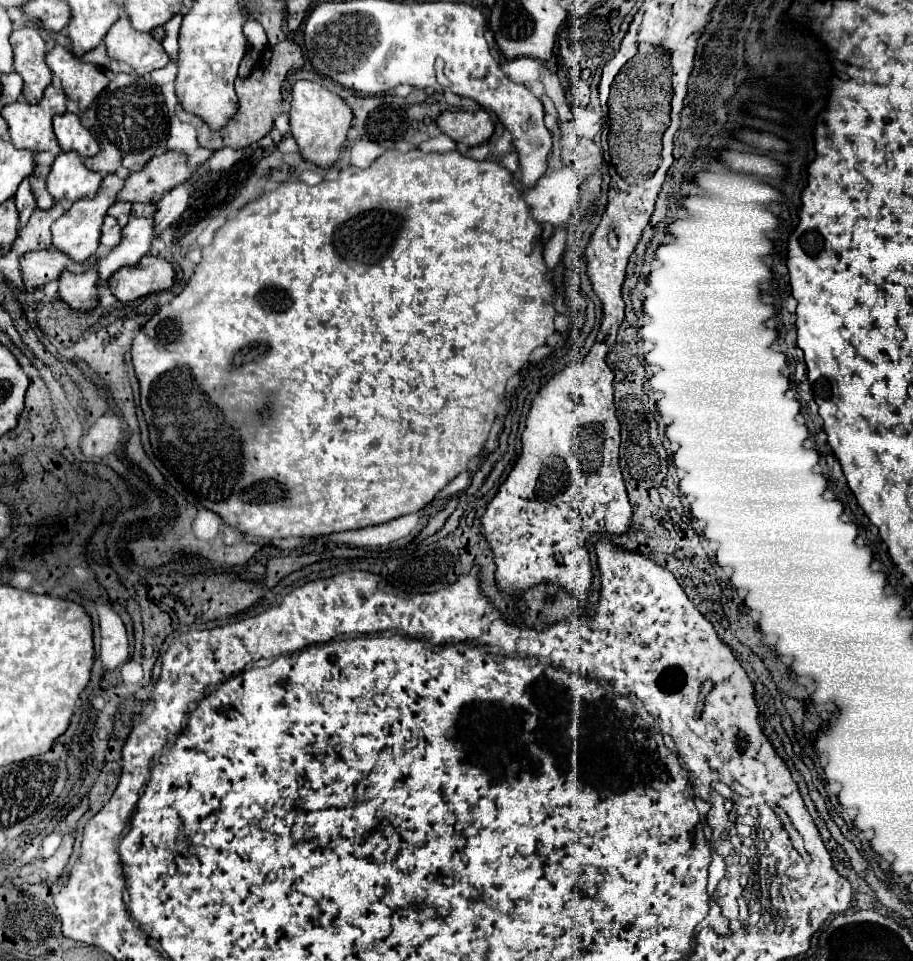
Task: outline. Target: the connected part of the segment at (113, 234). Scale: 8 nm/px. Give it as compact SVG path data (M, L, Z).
M107 216L107 218L105 218L105 224L103 224L101 244L111 250L111 248L115 248L119 242L121 242L121 226L119 226L119 222L117 222L113 216Z

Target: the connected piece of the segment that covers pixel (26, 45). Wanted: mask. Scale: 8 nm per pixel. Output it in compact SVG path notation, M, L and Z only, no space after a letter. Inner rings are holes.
M25 26L11 32L11 46L15 52L15 72L21 74L25 82L25 100L37 104L51 84L51 70L45 62L45 40L35 26Z

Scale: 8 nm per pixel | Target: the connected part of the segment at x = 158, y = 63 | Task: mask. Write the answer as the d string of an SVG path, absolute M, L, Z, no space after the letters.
M125 14L109 28L105 46L113 58L129 64L137 74L147 74L151 70L163 68L169 62L161 42L147 32L135 30Z

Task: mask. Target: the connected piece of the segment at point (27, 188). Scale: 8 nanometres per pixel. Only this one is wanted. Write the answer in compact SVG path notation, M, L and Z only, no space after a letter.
M25 178L21 184L19 184L19 190L15 194L15 202L17 202L17 210L19 210L19 218L21 218L21 226L27 224L31 212L37 208L35 204L35 196L31 192L31 184L29 184L29 178Z

